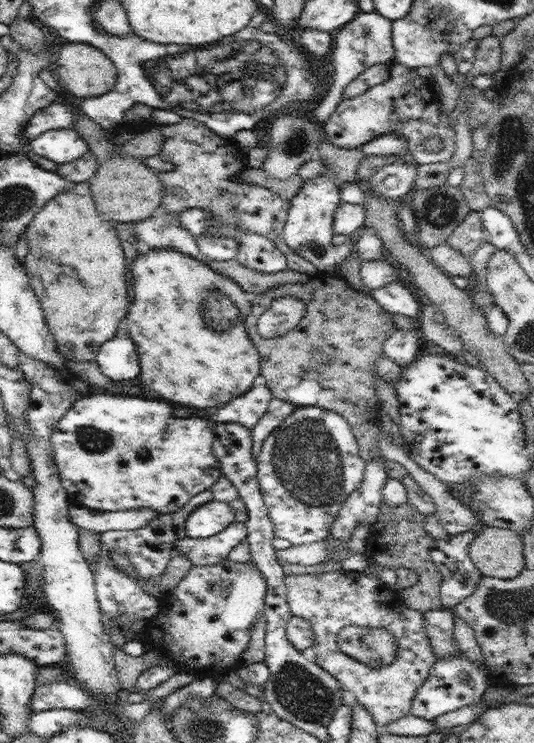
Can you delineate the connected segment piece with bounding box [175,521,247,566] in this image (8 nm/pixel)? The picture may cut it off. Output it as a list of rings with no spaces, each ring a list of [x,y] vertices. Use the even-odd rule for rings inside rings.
[[[234,521],[222,532],[206,538],[185,536],[177,540],[175,552],[183,552],[193,566],[216,564],[228,559],[230,551],[247,538],[247,528],[244,523]]]

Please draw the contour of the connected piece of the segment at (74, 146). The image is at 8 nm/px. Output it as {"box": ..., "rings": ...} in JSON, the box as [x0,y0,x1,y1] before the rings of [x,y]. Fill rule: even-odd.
{"box":[30,129,89,165],"rings":[[[75,129],[48,130],[32,140],[30,145],[36,155],[58,165],[76,161],[89,152],[89,146]]]}

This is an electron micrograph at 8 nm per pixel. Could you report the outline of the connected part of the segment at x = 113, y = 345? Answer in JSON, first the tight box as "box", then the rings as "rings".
{"box":[95,336,141,382],"rings":[[[114,336],[99,348],[95,360],[102,374],[110,380],[137,382],[141,369],[138,358],[130,337]]]}

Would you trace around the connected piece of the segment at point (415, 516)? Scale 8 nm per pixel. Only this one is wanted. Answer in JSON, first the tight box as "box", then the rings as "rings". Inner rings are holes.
{"box":[363,502,444,612],"rings":[[[383,502],[376,522],[370,526],[370,537],[367,539],[364,552],[367,562],[372,563],[372,566],[368,565],[363,571],[363,574],[368,577],[378,577],[373,567],[375,564],[394,570],[398,567],[414,570],[418,574],[418,583],[414,587],[401,590],[401,595],[404,605],[422,612],[444,608],[439,594],[442,576],[431,557],[435,538],[432,538],[424,528],[425,517],[413,504],[408,502],[396,507]]]}

